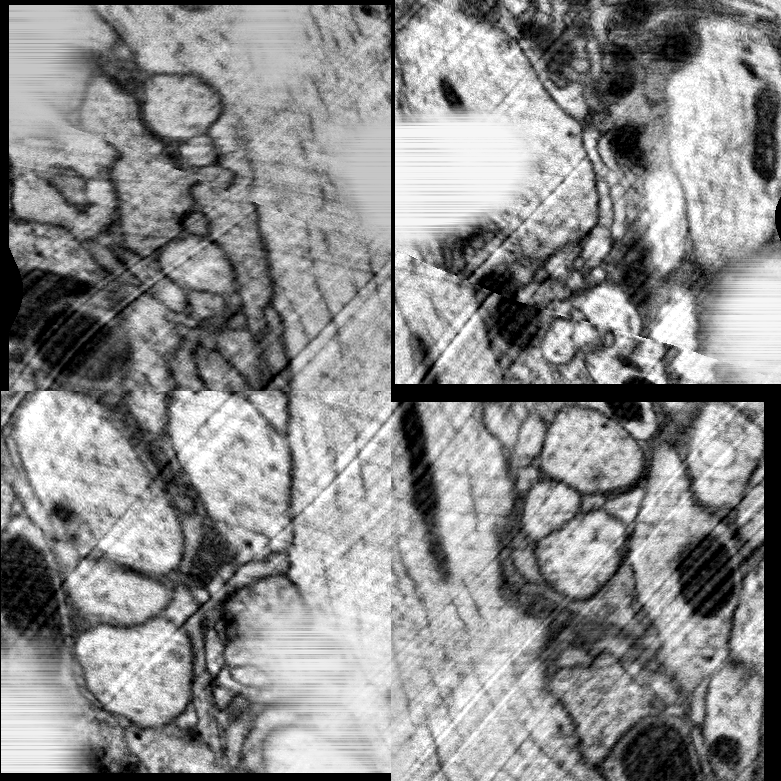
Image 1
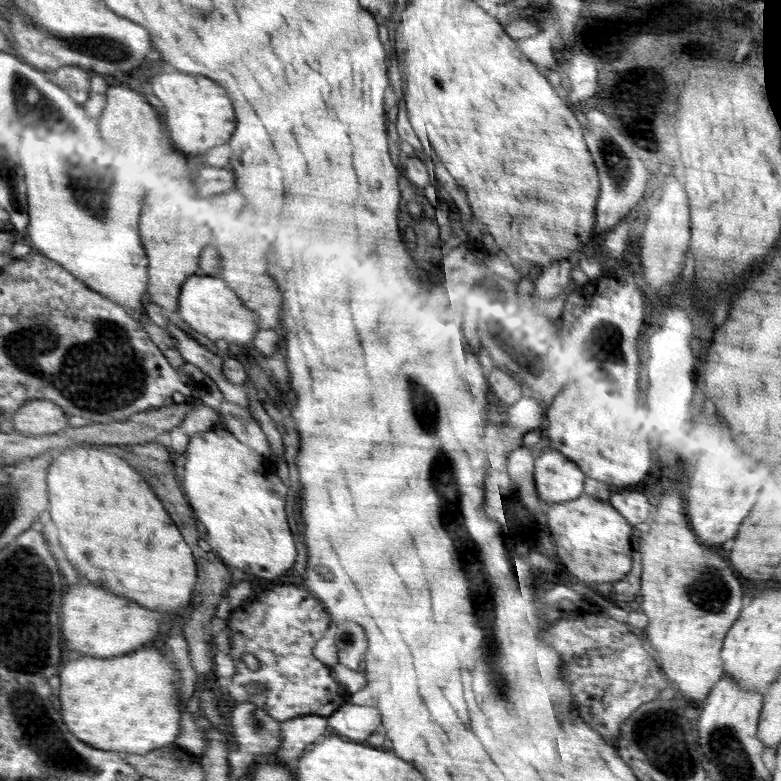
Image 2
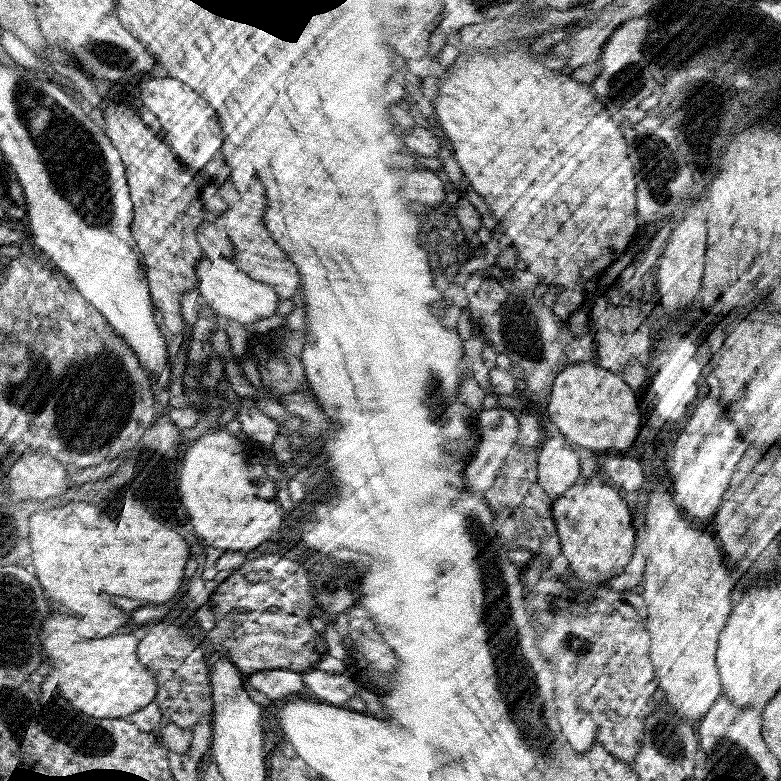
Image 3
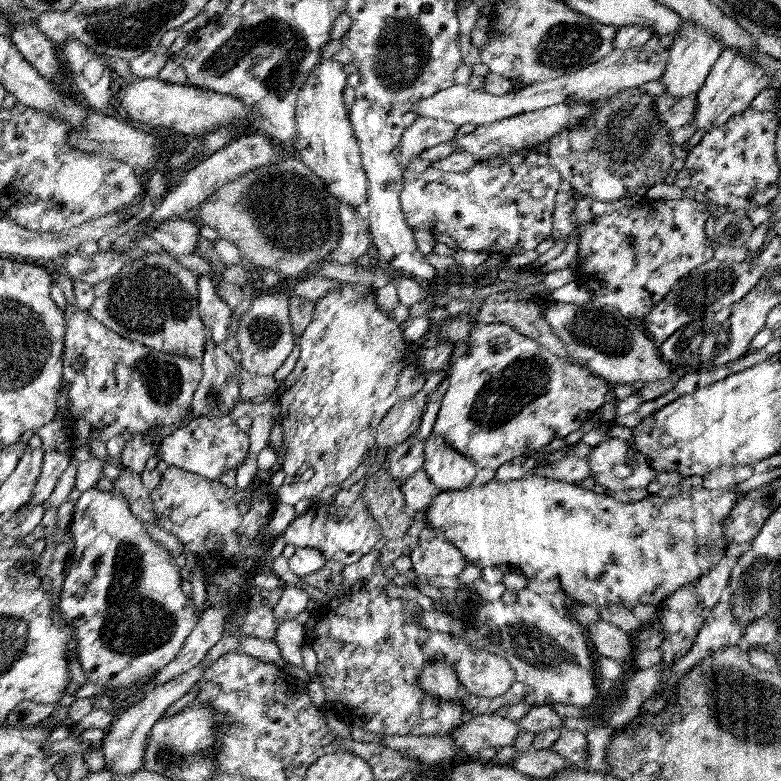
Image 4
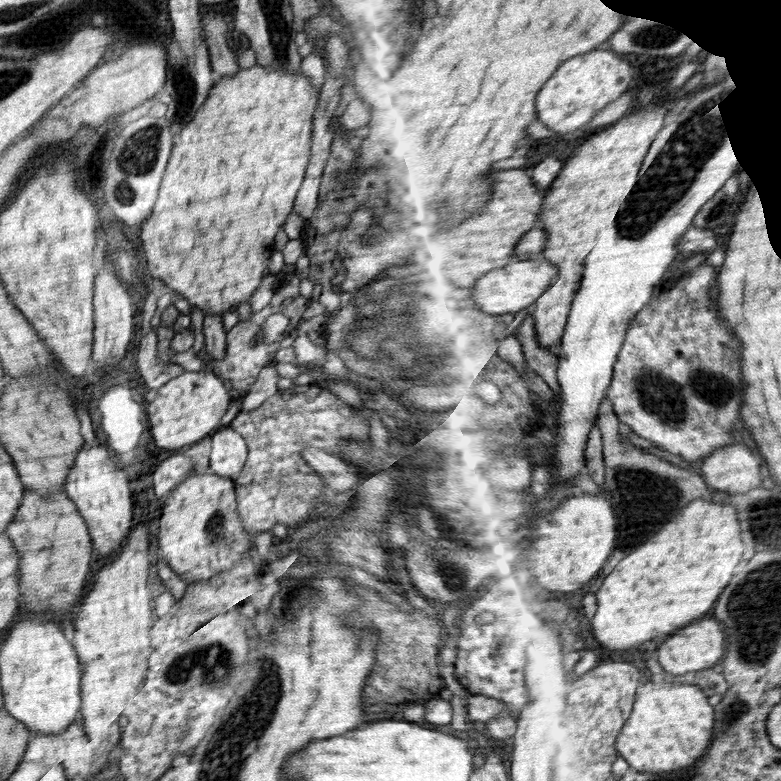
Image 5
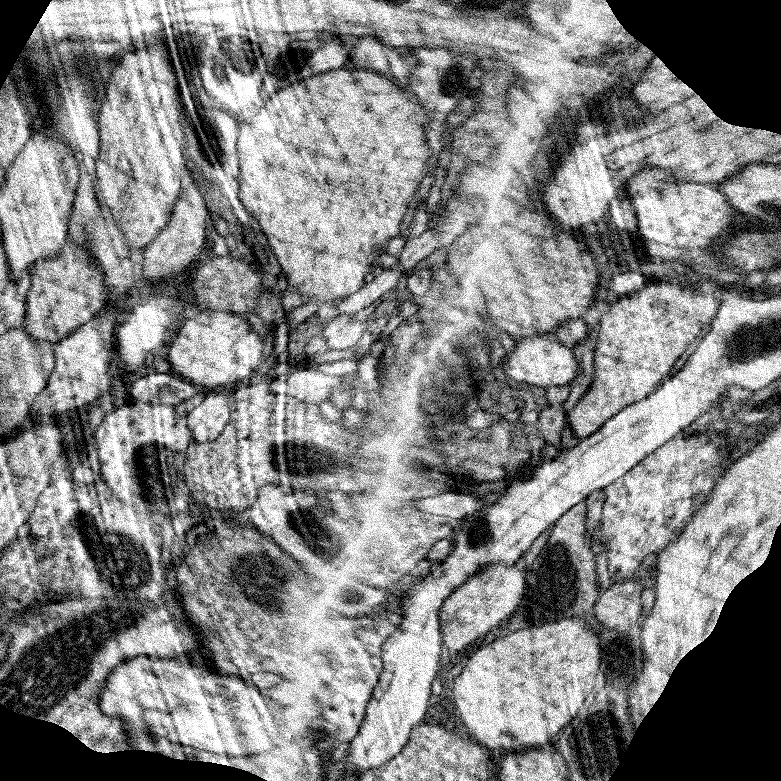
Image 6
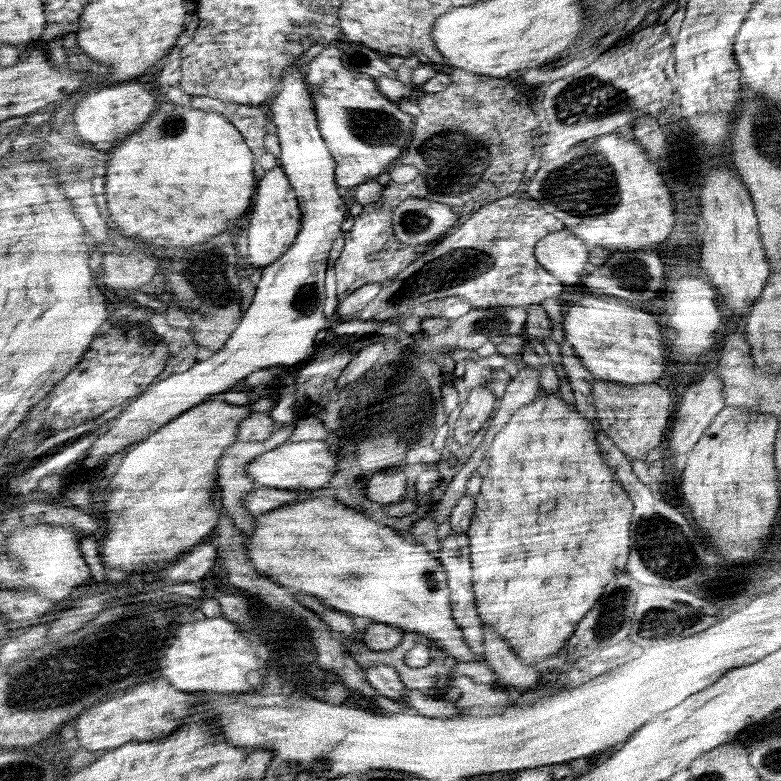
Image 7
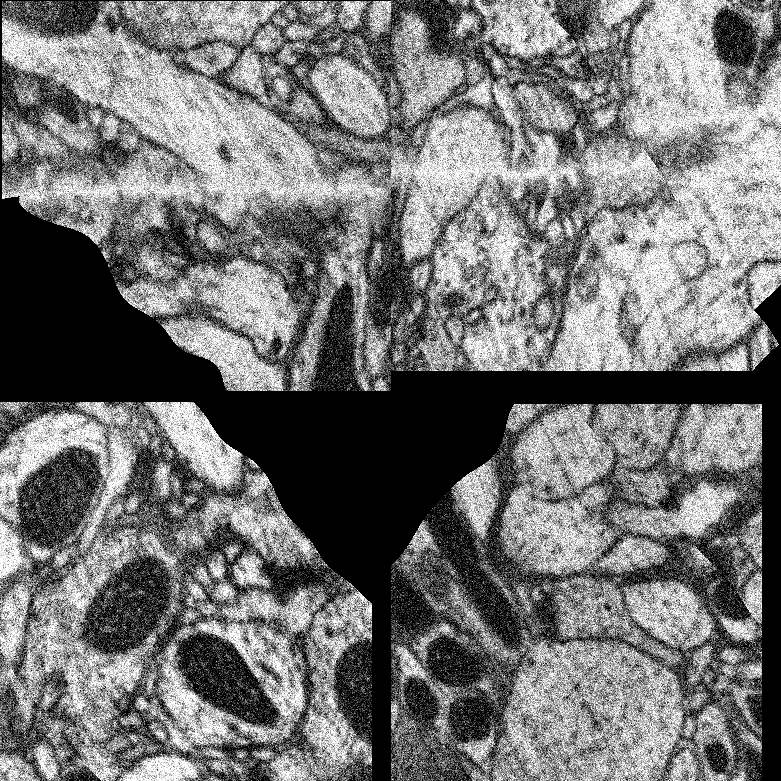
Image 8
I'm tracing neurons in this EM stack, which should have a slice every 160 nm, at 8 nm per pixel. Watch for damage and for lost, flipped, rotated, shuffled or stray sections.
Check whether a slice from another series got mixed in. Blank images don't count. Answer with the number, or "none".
4

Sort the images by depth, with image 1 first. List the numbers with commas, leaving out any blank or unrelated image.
1, 2, 3, 5, 6, 7, 8

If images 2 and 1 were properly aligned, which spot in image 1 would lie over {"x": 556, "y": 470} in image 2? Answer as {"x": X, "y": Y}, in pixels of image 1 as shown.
{"x": 547, "y": 510}

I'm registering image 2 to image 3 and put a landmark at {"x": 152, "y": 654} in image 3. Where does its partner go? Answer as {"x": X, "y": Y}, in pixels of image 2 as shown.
{"x": 166, "y": 691}

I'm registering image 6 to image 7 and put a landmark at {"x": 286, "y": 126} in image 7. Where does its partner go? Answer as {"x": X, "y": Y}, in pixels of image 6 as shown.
{"x": 408, "y": 691}

